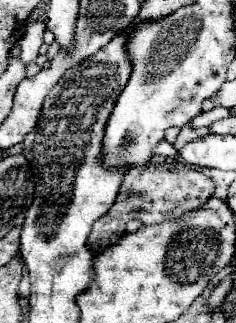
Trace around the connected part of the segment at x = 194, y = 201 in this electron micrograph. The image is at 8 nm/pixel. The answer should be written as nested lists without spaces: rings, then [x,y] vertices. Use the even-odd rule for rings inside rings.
[[[154,156],[154,162],[124,176],[114,206],[100,220],[94,222],[94,228],[90,232],[90,250],[96,254],[106,246],[116,244],[124,236],[126,224],[132,218],[142,220],[142,224],[160,224],[166,220],[174,220],[188,210],[200,208],[212,196],[212,192],[214,182],[206,178],[200,170],[172,158]]]

